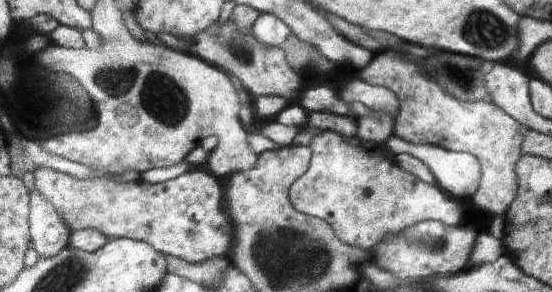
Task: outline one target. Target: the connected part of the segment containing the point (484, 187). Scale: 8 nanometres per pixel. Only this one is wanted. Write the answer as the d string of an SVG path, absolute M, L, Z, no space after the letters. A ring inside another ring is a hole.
M393 51L375 55L356 73L364 82L396 93L400 109L395 117L393 134L416 146L429 144L474 155L479 160L482 174L472 201L492 217L503 216L508 211L519 195L516 165L523 155L524 135L529 129L493 102L466 102L453 97L433 76L420 72L411 61Z

